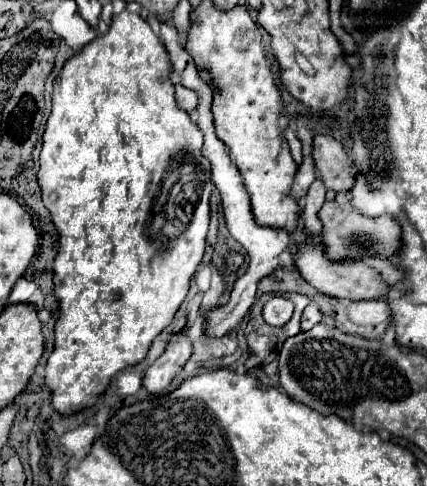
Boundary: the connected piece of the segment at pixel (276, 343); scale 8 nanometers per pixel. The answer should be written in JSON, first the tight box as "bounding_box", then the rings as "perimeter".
{"bounding_box":[245,293,311,369],"perimeter":[[[267,293],[263,297],[263,303],[273,299],[273,297],[285,297],[285,299],[293,301],[295,313],[293,313],[293,317],[291,317],[291,321],[287,325],[271,327],[271,325],[267,325],[263,321],[263,315],[261,315],[259,307],[257,309],[253,307],[249,311],[249,323],[245,327],[245,339],[247,339],[245,367],[247,369],[267,365],[269,361],[273,361],[279,355],[279,349],[281,349],[283,341],[301,331],[301,327],[299,327],[301,311],[311,303],[311,299],[307,295],[301,295],[301,293]]]}

